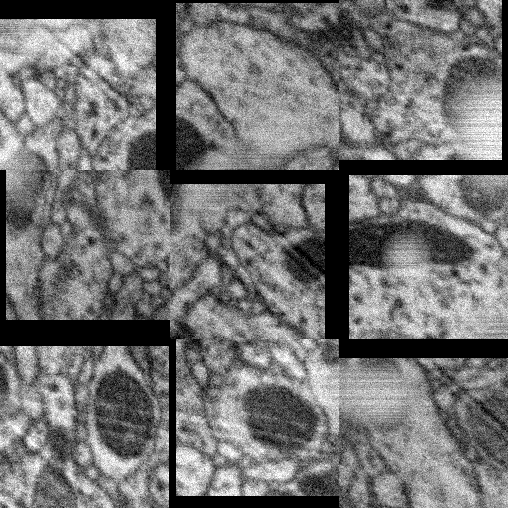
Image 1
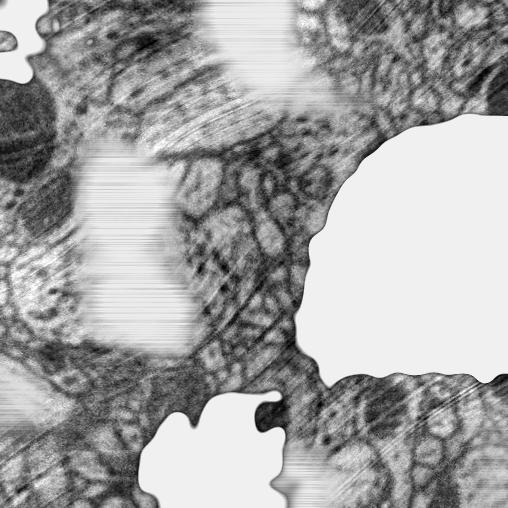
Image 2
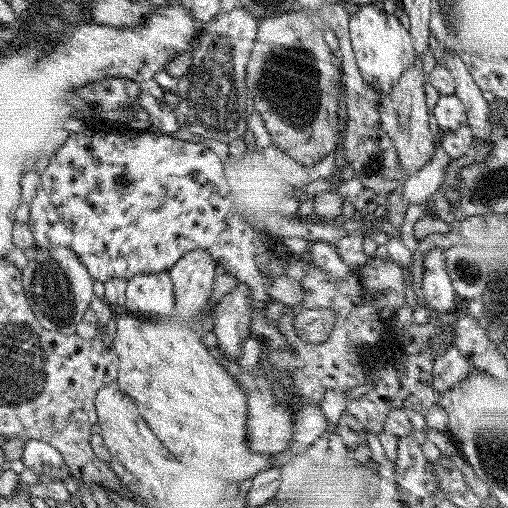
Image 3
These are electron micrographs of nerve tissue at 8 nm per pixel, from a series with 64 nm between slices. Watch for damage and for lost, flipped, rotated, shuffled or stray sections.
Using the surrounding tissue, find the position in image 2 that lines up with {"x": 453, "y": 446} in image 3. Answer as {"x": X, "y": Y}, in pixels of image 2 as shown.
{"x": 469, "y": 84}

